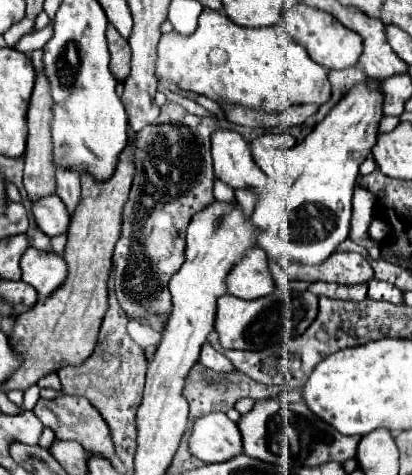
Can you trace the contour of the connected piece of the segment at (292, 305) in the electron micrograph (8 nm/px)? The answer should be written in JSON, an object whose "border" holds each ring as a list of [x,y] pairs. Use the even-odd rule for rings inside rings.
{"border":[[[275,290],[269,296],[259,300],[241,300],[225,294],[217,302],[217,320],[215,330],[219,334],[219,342],[223,348],[237,348],[237,350],[259,350],[277,344],[277,334],[281,340],[299,338],[311,322],[315,322],[319,312],[319,298],[307,292],[293,292],[293,290]]]}

